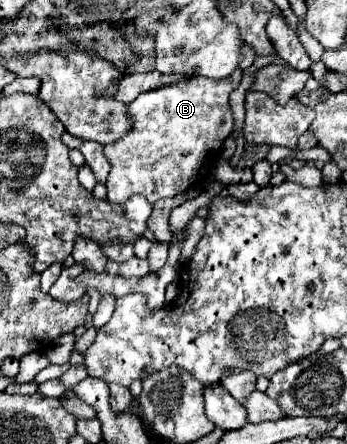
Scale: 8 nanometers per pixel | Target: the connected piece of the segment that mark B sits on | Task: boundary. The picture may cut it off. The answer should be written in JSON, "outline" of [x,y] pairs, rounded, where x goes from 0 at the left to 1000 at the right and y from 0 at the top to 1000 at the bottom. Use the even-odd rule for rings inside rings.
{"outline":[[[677,158],[648,180],[533,176],[510,189],[401,212],[366,239],[378,288],[326,324],[297,329],[297,347],[320,369],[308,450],[354,459],[383,437],[406,437],[429,459],[447,459],[585,410],[602,396],[608,347],[625,342],[631,356],[648,311],[671,297],[677,270],[660,212],[689,194],[695,167],[695,158]]]}

